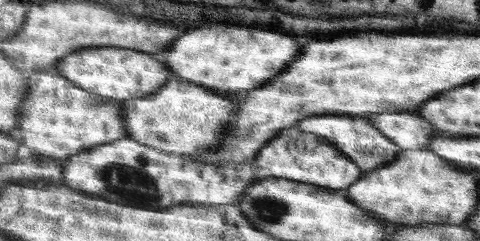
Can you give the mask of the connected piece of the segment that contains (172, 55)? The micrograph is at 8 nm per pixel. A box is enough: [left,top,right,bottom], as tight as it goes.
[158,24,303,93]

